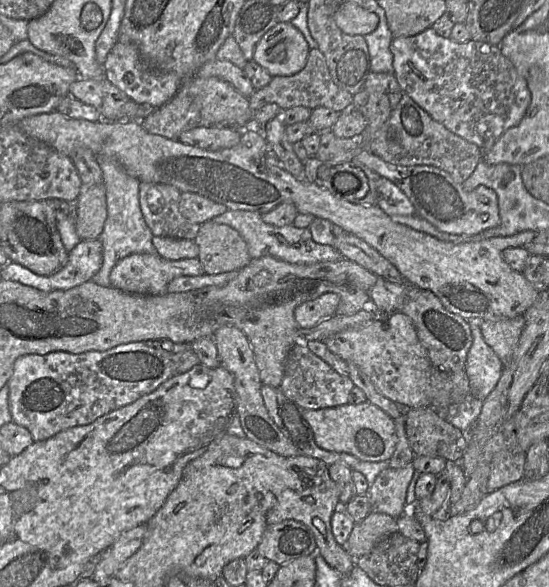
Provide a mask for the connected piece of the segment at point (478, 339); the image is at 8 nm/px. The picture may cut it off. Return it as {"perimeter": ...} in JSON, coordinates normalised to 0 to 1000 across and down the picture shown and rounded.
{"perimeter":[[[880,547],[852,549],[858,557],[860,586],[852,598],[847,634],[858,676],[880,685],[903,659],[914,637],[916,618],[882,581],[874,559]]]}

